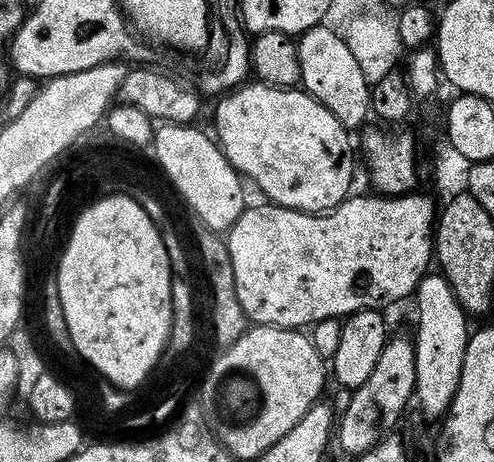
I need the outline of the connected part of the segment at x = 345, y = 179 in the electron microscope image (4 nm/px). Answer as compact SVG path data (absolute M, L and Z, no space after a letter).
M245 83L225 92L216 105L215 140L236 172L253 181L267 200L281 209L297 209L303 213L322 213L336 208L349 196L354 166L349 130L322 103L318 103L303 88L279 89L273 85Z

